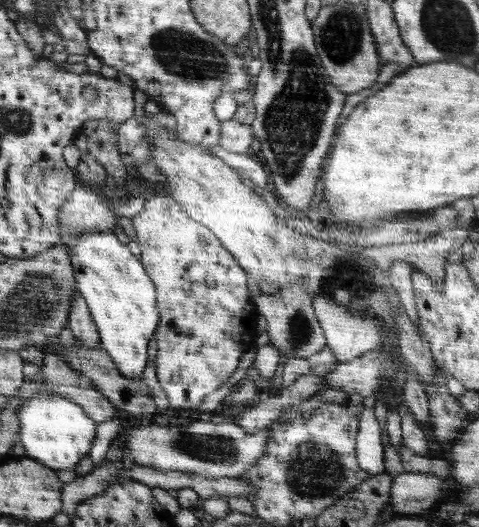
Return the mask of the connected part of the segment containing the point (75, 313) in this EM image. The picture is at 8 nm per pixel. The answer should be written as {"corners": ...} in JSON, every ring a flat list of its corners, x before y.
{"corners":[[81,291,74,298,69,327,73,330,75,338,87,343,87,346,102,345,99,325,96,323,86,296]]}

